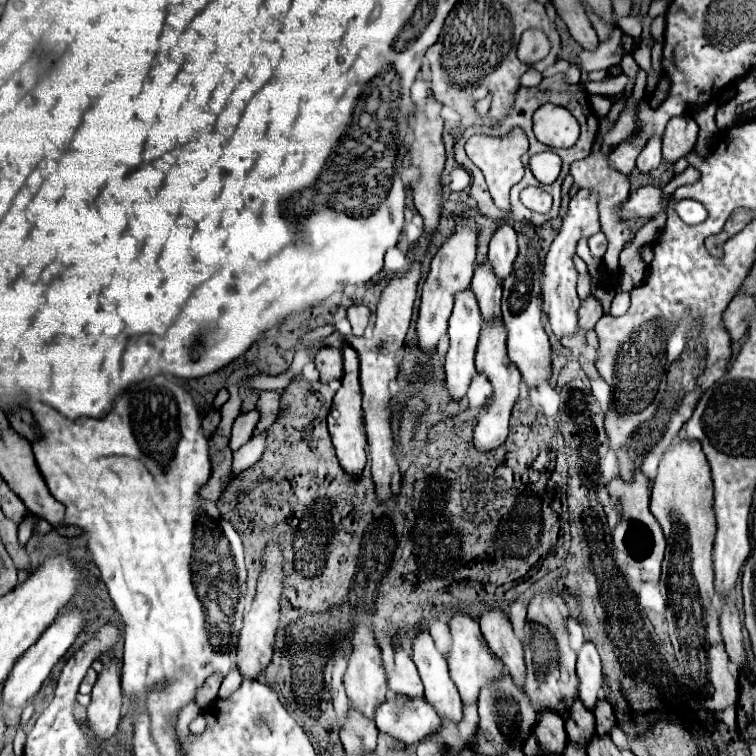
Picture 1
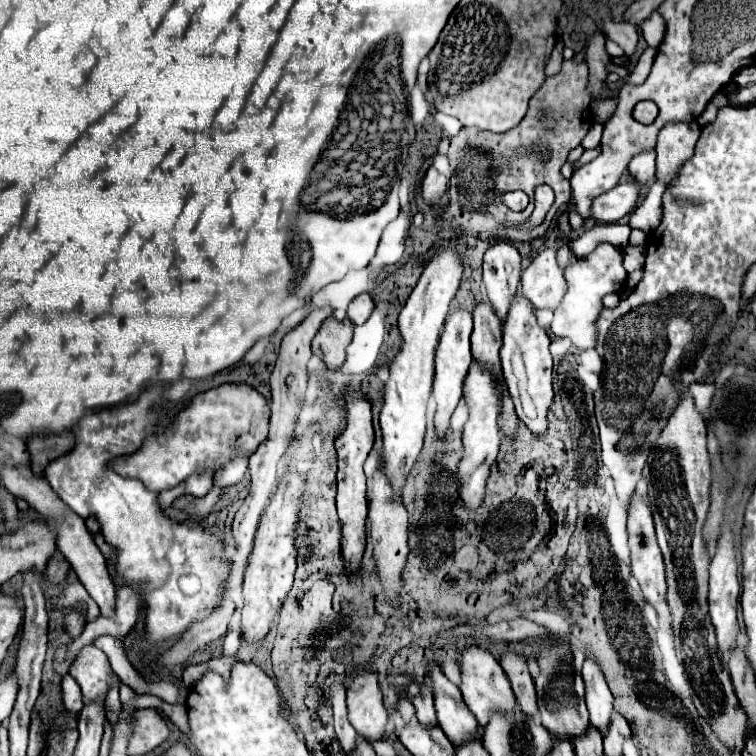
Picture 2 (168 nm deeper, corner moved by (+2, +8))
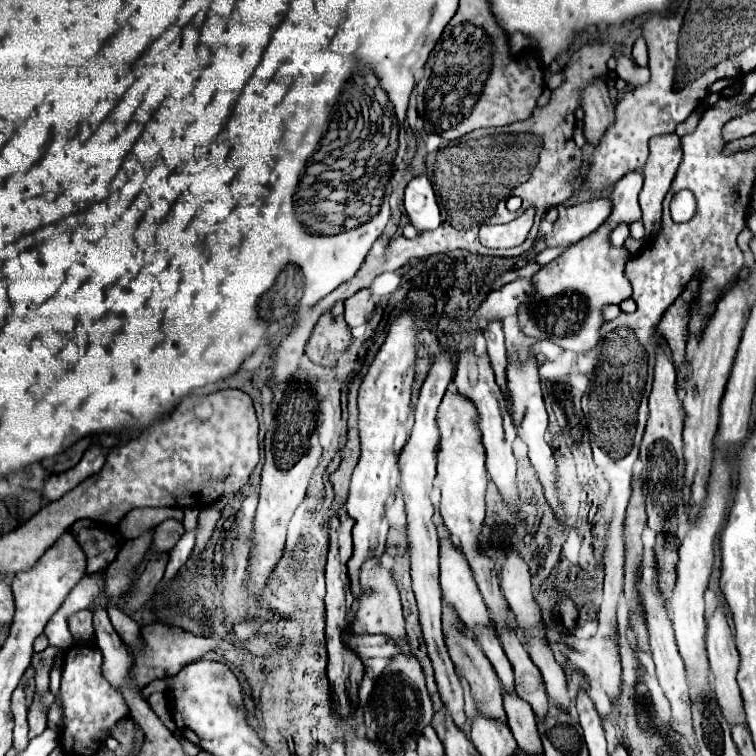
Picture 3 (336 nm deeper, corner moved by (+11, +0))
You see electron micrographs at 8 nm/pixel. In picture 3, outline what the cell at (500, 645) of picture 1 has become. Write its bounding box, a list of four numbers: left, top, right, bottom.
[503,690,541,752]

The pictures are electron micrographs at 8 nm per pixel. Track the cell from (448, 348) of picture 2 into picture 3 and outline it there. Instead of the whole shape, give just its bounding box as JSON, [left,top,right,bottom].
[401,348,469,730]

